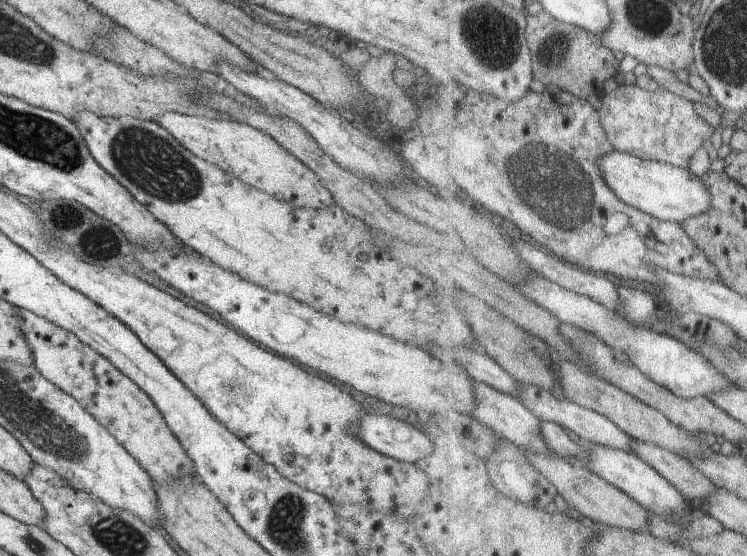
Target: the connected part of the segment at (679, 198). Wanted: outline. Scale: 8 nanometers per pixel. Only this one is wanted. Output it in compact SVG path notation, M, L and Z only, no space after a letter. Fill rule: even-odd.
M612 152L600 160L610 186L620 194L620 198L631 205L652 213L665 221L686 222L695 216L702 216L714 206L714 196L703 176L691 169L678 165L654 162L627 152Z

